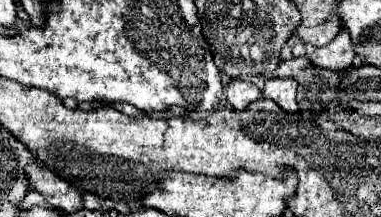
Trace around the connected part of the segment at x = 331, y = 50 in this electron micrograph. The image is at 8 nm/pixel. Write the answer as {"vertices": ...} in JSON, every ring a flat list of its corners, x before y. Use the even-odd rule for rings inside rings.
{"vertices":[[348,29,340,31,334,41,330,41,330,45,314,49,312,53,308,53,310,59,314,59,314,63,318,63,324,69,334,69,334,71,342,71,346,67,352,65,354,61,354,47,352,47,352,39]]}

